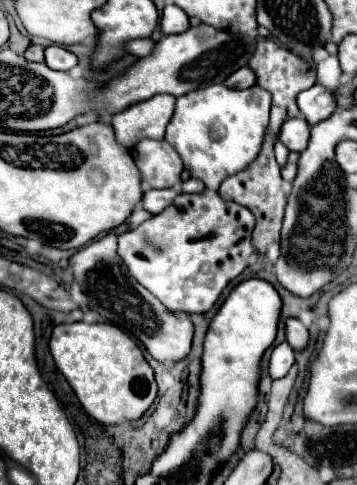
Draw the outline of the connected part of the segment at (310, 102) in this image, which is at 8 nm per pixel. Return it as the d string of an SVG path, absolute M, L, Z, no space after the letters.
M314 84L312 88L298 94L298 108L300 108L302 116L306 118L306 122L310 126L314 126L314 124L326 120L328 116L332 116L334 108L336 108L336 98L324 86Z

